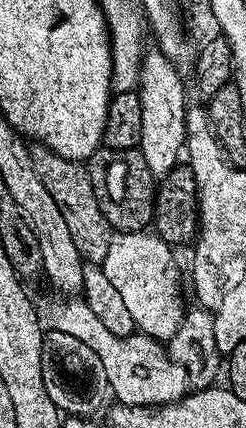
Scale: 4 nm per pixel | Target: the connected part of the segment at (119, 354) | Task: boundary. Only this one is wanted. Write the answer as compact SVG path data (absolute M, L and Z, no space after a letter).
M54 297L47 303L38 303L38 321L46 331L56 333L68 333L76 337L76 341L84 341L100 357L100 365L104 365L106 374L106 385L111 396L114 395L123 407L163 407L166 403L176 403L188 393L188 384L184 369L174 358L170 356L169 350L159 340L150 338L149 335L135 333L128 336L117 336L111 330L104 329L104 324L92 313L82 297Z

